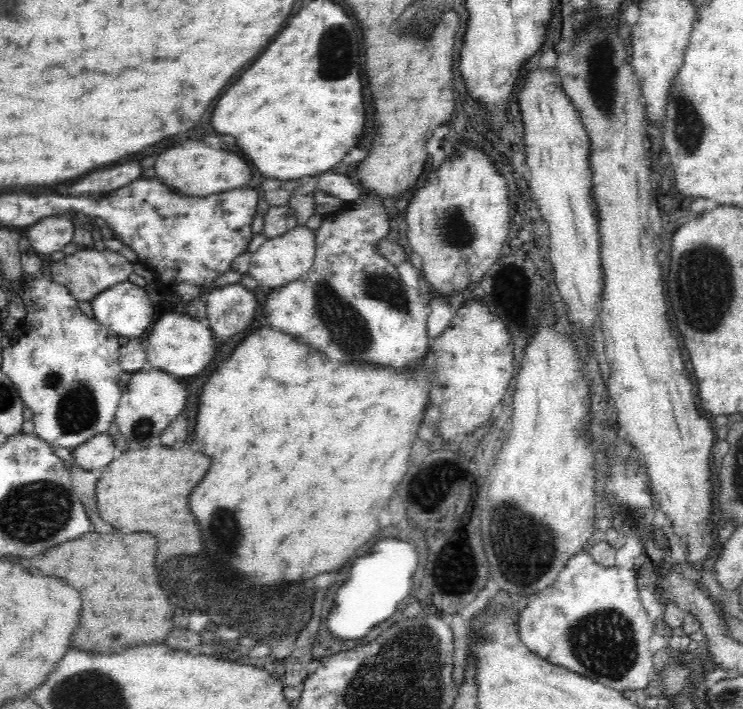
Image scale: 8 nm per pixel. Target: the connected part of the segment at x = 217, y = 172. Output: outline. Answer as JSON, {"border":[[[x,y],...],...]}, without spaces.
{"border":[[[188,140],[184,144],[178,144],[176,148],[170,148],[168,152],[160,154],[156,160],[156,177],[162,180],[166,187],[173,193],[184,196],[208,196],[216,192],[226,192],[248,186],[252,180],[252,168],[236,154],[226,150],[214,150],[198,140]]]}

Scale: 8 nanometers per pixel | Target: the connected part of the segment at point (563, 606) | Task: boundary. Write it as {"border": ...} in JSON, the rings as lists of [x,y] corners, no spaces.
{"border":[[[578,552],[567,561],[554,585],[530,596],[518,618],[520,639],[528,651],[547,659],[548,663],[566,667],[621,693],[624,690],[638,693],[648,686],[654,674],[653,654],[649,646],[654,628],[650,625],[646,609],[642,607],[638,597],[639,587],[633,571],[615,564],[611,567],[600,566],[589,552]]]}

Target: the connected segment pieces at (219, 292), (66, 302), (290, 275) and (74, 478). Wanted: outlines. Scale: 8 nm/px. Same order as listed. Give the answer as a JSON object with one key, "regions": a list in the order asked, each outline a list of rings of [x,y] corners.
{"regions":[[[[242,283],[216,287],[203,298],[207,306],[207,321],[214,340],[226,340],[242,332],[256,312],[256,298]]],[[[31,251],[19,256],[25,279],[26,290],[22,301],[26,316],[22,323],[24,338],[18,338],[15,345],[1,351],[1,371],[15,384],[23,403],[33,412],[35,432],[52,448],[62,446],[68,450],[86,442],[89,438],[108,432],[115,420],[117,406],[122,394],[118,385],[122,369],[120,366],[118,334],[88,317],[78,308],[78,302],[65,286],[52,282],[42,271],[42,263]]],[[[298,226],[279,237],[267,239],[258,250],[252,253],[248,274],[257,280],[259,288],[266,291],[286,286],[289,282],[306,274],[315,257],[315,237],[306,226]]],[[[72,462],[72,467],[68,468],[71,474],[71,483],[75,487],[75,494],[79,496],[81,503],[86,509],[92,530],[100,530],[100,534],[116,534],[118,530],[106,524],[100,516],[97,507],[96,482],[99,478],[99,472],[81,469]]]]}

